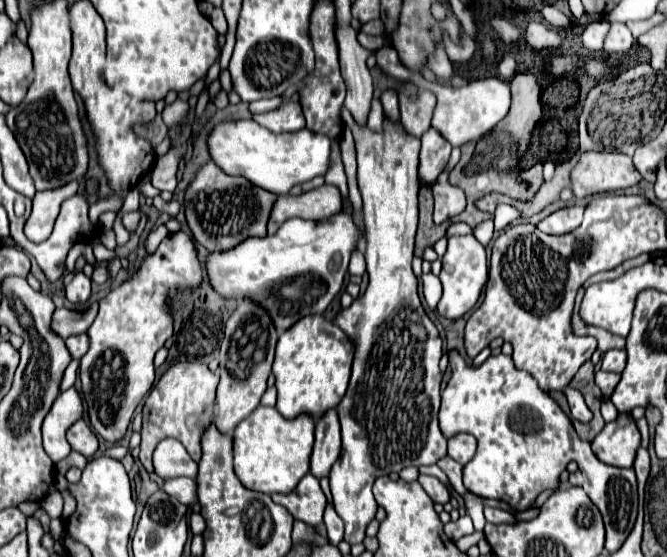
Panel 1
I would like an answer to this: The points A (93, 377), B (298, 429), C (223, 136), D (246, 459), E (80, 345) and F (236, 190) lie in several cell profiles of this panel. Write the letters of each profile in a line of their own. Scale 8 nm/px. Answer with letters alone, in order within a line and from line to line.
A
B D
C
E
F

